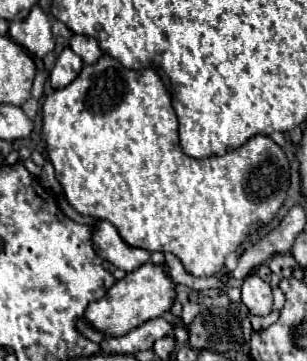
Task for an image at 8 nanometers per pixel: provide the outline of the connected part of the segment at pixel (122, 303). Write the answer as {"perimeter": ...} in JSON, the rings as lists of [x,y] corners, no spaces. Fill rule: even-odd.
{"perimeter":[[[143,264],[133,272],[127,272],[125,278],[117,280],[103,298],[91,302],[85,310],[85,320],[99,332],[103,332],[109,338],[119,338],[131,332],[133,328],[141,326],[143,322],[151,318],[159,318],[165,310],[171,308],[175,292],[173,282],[167,276],[167,272],[161,266],[155,264]]]}

